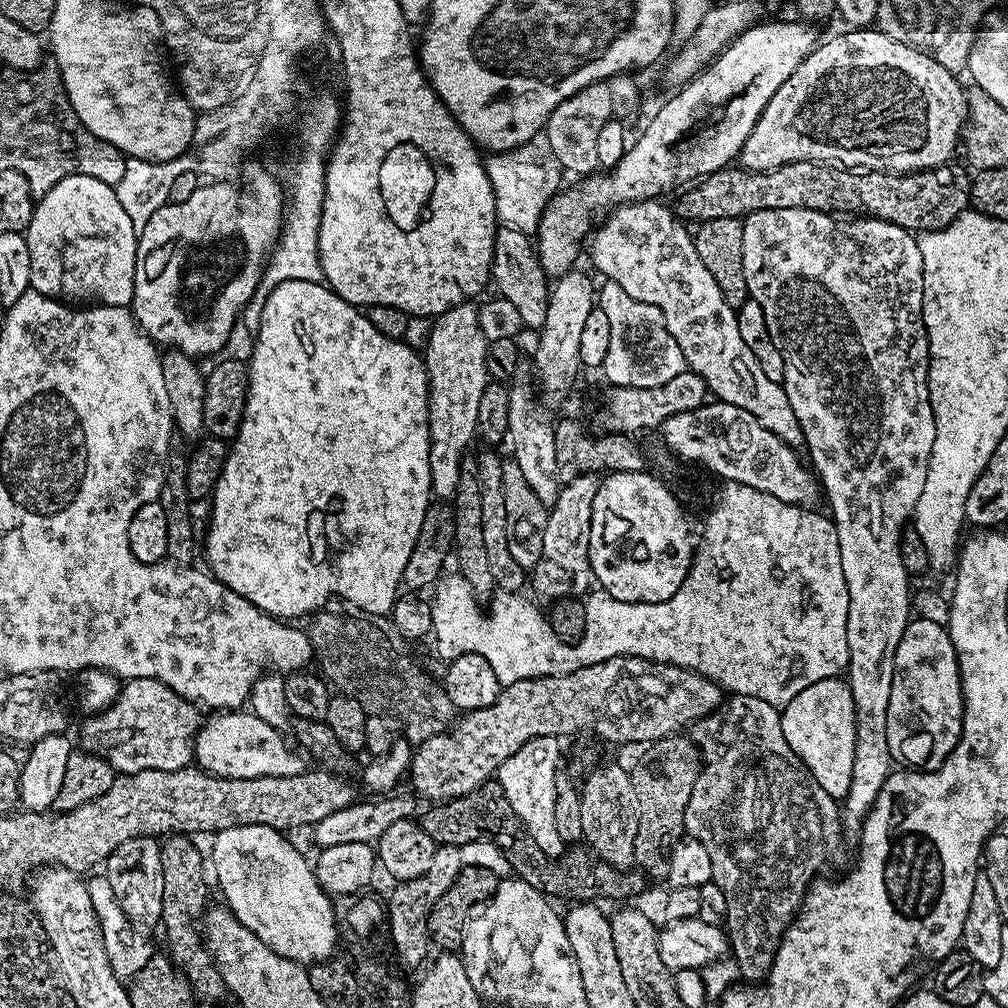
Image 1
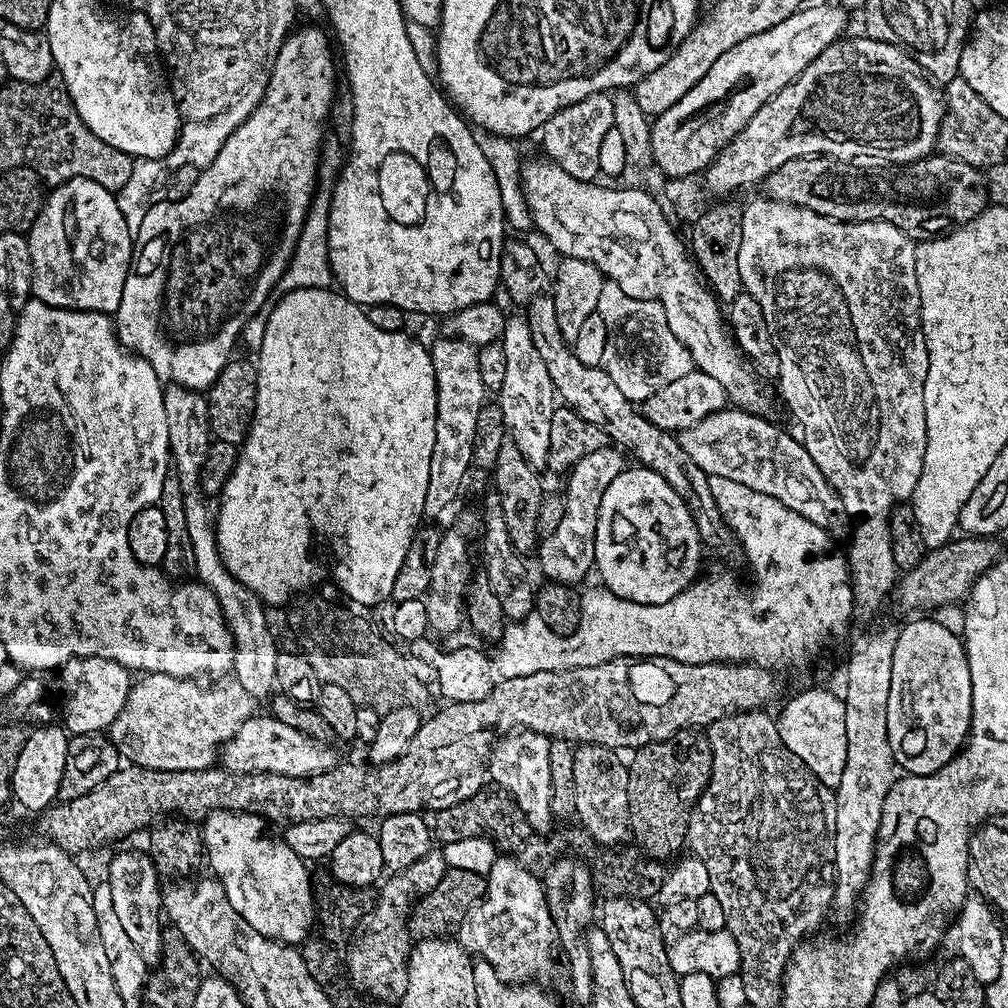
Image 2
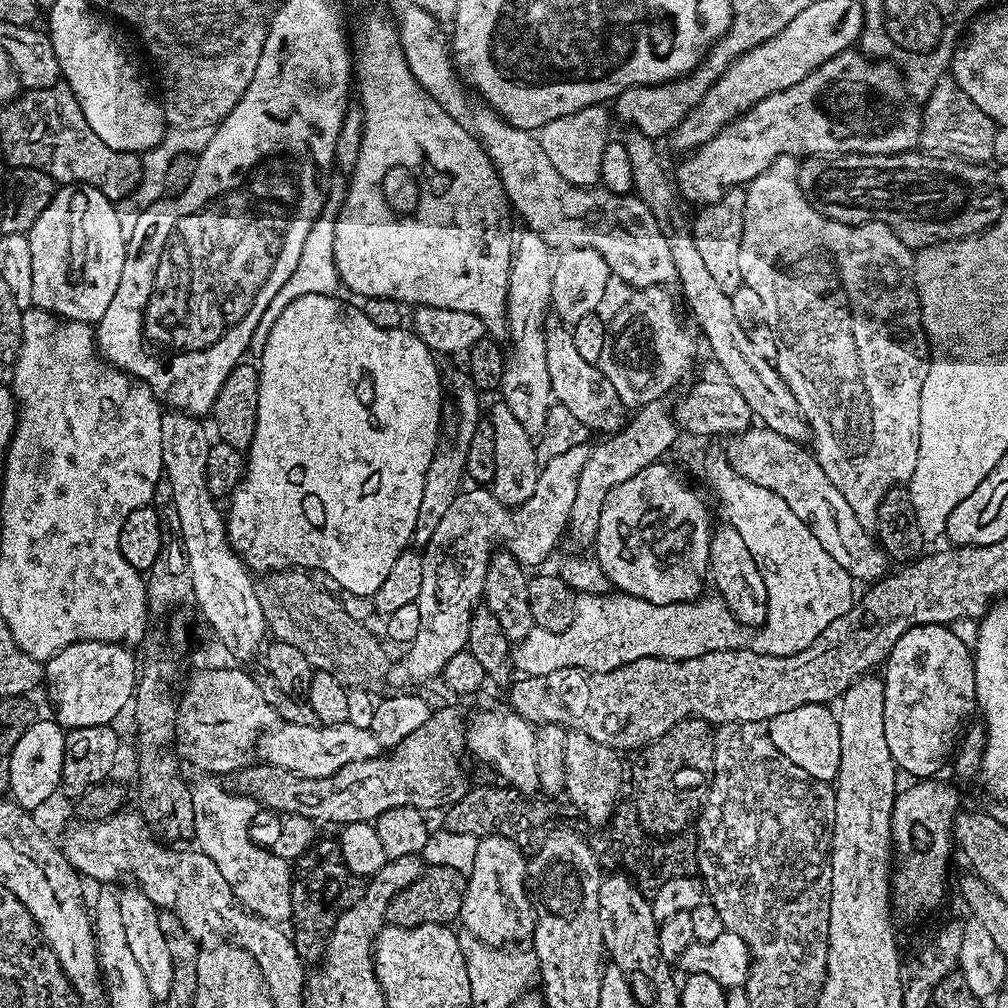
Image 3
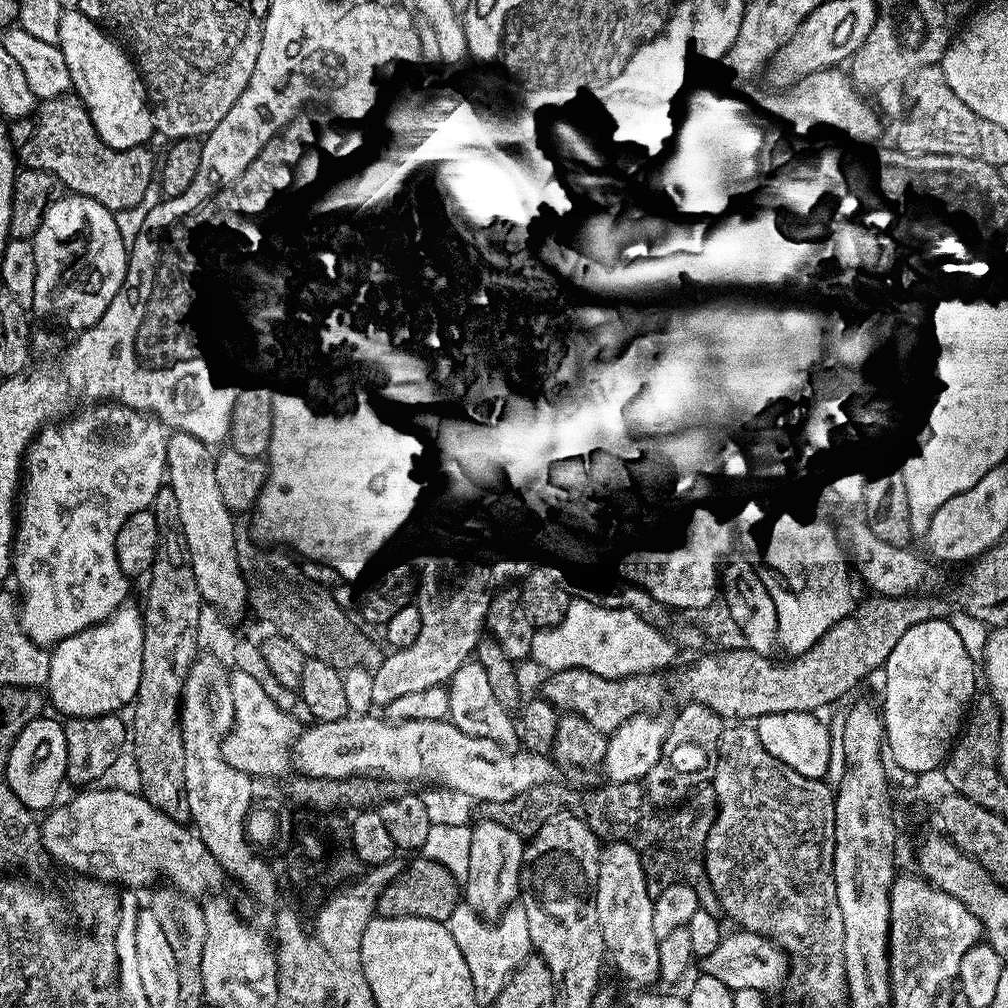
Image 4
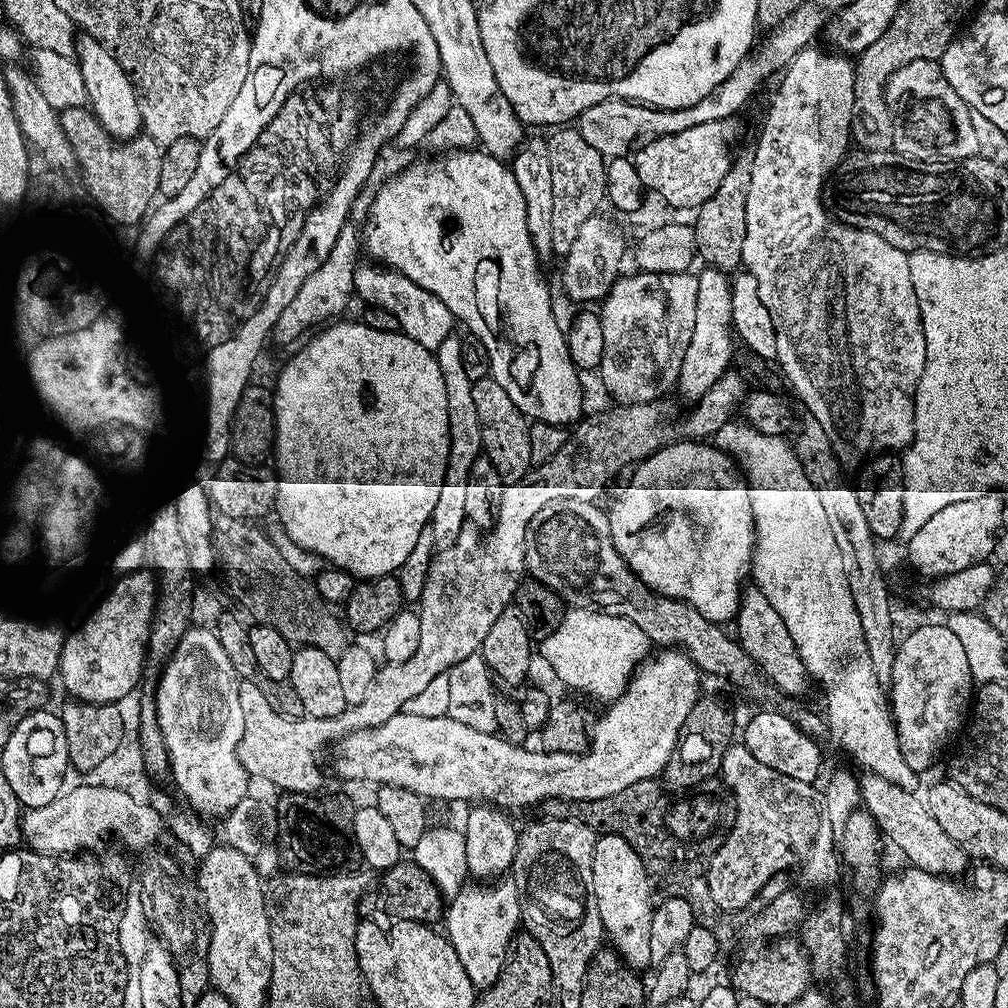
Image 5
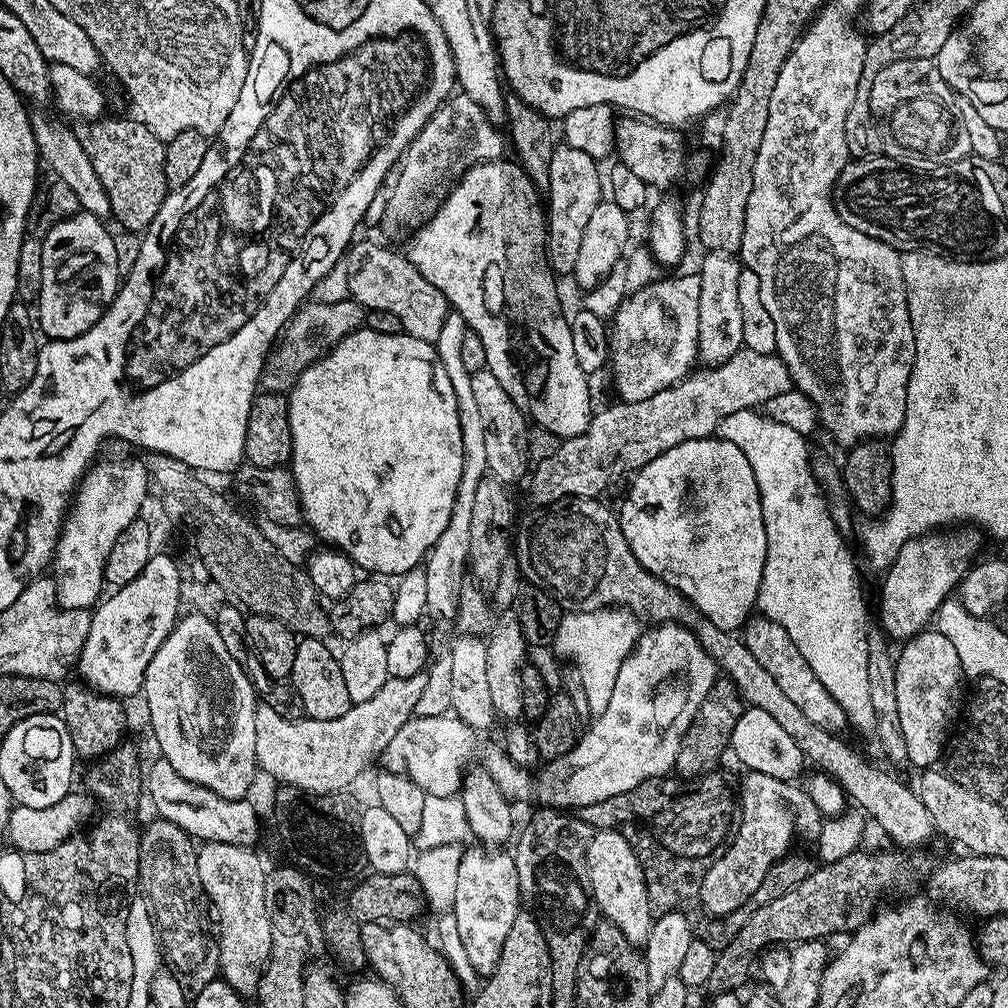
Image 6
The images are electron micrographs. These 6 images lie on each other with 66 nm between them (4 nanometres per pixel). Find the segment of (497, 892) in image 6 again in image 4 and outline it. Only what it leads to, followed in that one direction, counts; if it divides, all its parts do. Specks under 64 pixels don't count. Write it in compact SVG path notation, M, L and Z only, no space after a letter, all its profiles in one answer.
M467 903L457 904L454 914L446 921L450 934L458 942L462 955L466 958L477 1002L482 1006L491 1006L502 994L510 978L533 955L534 949L530 938L530 926L526 922L523 907L513 906L501 912L495 922L489 922L480 916Z

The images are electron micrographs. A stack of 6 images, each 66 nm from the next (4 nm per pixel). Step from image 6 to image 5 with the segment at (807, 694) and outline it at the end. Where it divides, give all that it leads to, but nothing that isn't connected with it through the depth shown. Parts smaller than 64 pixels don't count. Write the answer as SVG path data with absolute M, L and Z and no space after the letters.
M755 584L747 585L741 591L734 627L737 643L746 650L746 654L750 655L751 660L756 663L769 683L772 682L780 691L790 695L787 697L799 697L796 695L802 693L807 684L810 684L808 671L798 654L797 647L794 646L790 632L786 629L785 622Z

